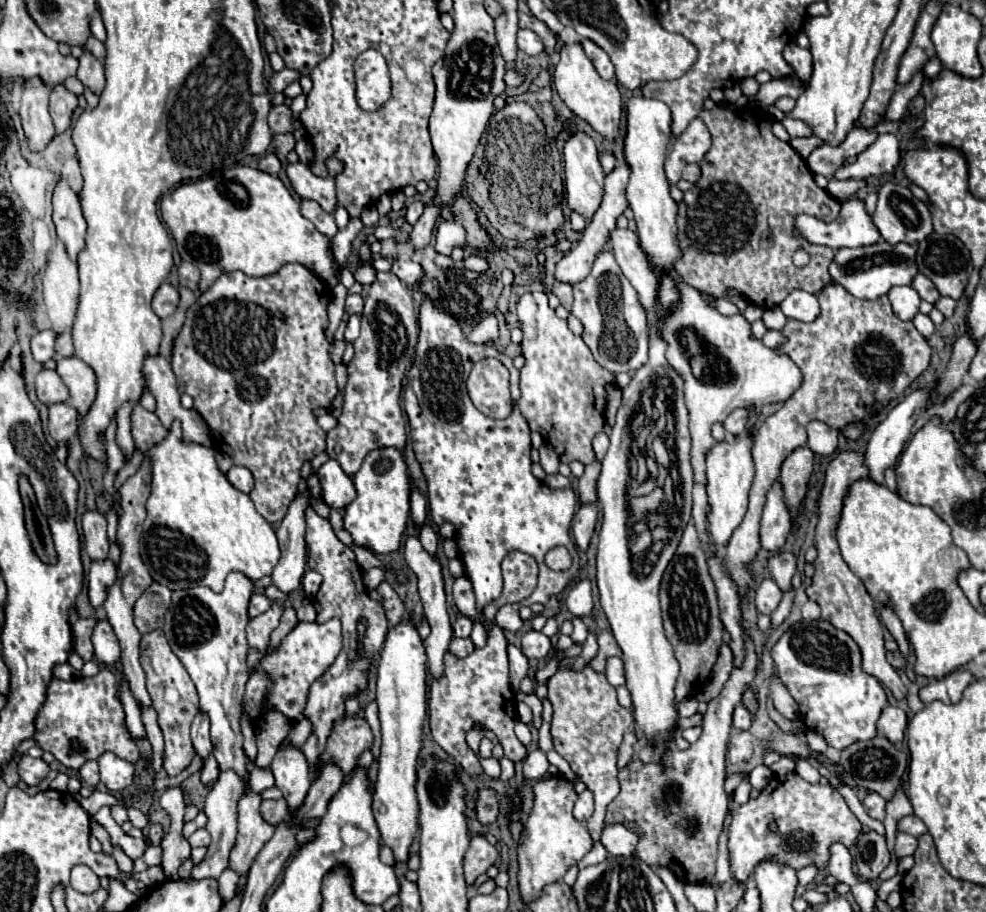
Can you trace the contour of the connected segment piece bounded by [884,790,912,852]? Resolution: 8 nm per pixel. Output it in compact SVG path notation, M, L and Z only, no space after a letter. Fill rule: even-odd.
M896 790L894 796L886 802L886 820L884 820L884 828L886 828L886 838L888 838L888 848L892 852L894 848L894 838L896 838L896 824L900 818L910 816L912 814L912 804L906 798L904 792Z

